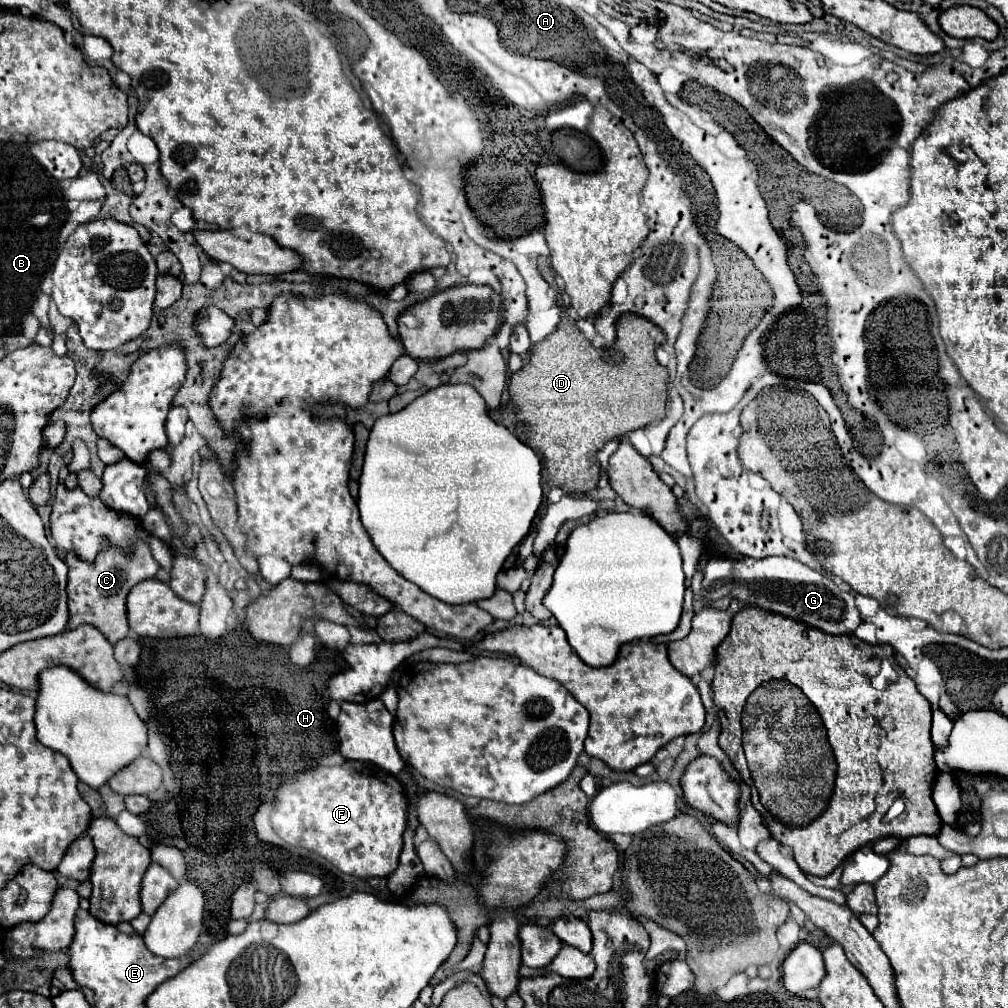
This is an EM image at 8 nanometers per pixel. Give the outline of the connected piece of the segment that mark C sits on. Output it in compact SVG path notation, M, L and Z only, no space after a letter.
M136 538L132 542L134 556L126 556L118 546L104 548L94 562L80 560L74 552L66 554L68 572L68 608L70 608L70 622L68 628L76 628L80 624L96 626L106 638L114 644L124 638L130 630L128 614L126 614L126 596L130 588L142 580L154 578L158 572L158 562L150 554L150 546Z

